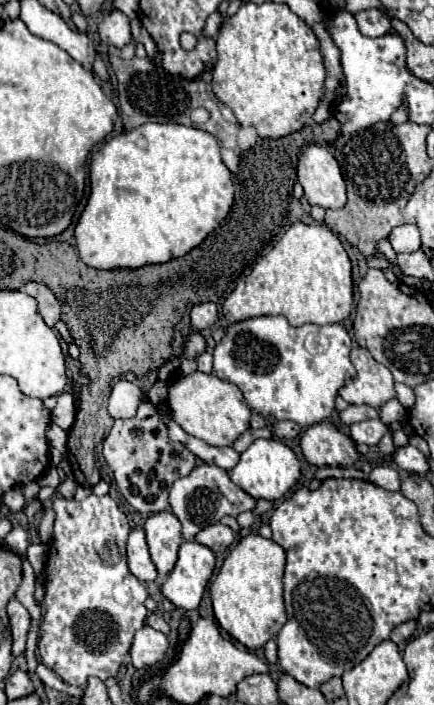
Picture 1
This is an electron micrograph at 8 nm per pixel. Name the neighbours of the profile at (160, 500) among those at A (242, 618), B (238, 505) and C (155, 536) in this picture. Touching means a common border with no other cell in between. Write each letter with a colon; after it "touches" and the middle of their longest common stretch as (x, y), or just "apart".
A: apart
B: touches (175, 481)
C: touches (157, 512)

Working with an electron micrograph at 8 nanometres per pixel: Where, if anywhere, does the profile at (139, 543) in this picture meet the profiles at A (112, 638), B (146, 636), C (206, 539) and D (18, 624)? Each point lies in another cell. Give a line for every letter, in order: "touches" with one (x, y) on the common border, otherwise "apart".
A: touches (127, 560)
B: apart
C: apart
D: apart

